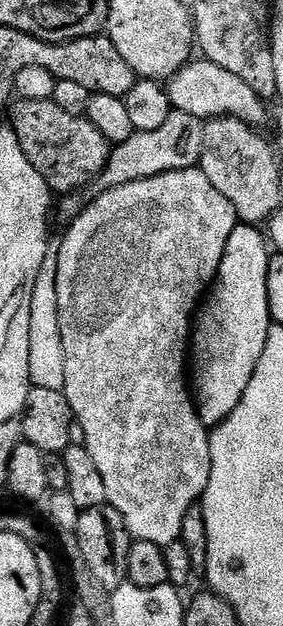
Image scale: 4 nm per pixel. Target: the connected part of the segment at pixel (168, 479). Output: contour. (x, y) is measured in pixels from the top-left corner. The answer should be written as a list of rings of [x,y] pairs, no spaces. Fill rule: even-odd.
[[[201,167],[165,172],[147,180],[121,184],[119,188],[107,188],[97,194],[99,196],[91,204],[89,201],[69,221],[70,229],[62,245],[56,248],[56,306],[64,346],[64,391],[70,409],[74,411],[77,427],[82,427],[83,434],[87,436],[84,447],[90,452],[104,480],[106,504],[124,518],[134,540],[159,544],[165,550],[170,544],[181,541],[184,518],[188,510],[201,501],[210,481],[210,432],[198,416],[188,387],[188,349],[192,344],[192,321],[213,285],[214,277],[218,275],[228,238],[232,238],[232,230],[240,221],[232,202],[228,202],[228,198],[224,198],[212,182],[208,182]],[[190,202],[192,210],[196,210],[192,248],[188,246],[188,224],[186,236],[182,238],[178,232],[182,226],[176,218],[176,264],[118,264],[128,262],[122,252],[126,252],[126,244],[136,242],[136,236],[126,230],[134,224],[138,234],[140,224],[142,230],[150,224],[148,220],[130,222],[130,218],[140,218],[140,204],[144,206],[142,214],[150,212],[148,206],[168,206],[168,212],[172,206],[172,212],[176,210],[178,216],[178,210],[190,210]],[[156,266],[162,270],[172,268],[172,290],[164,290],[160,288],[160,282],[144,278],[154,272],[152,268]]]

